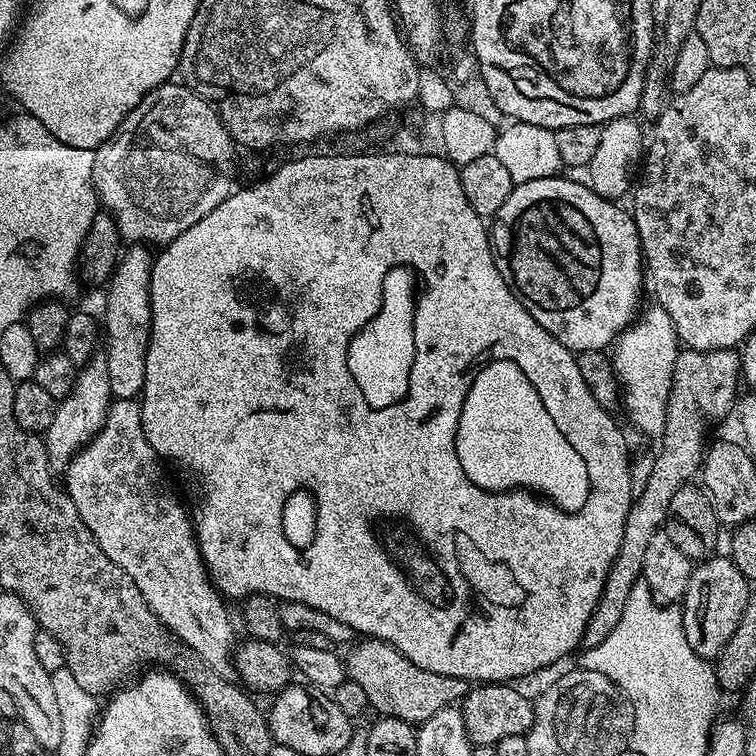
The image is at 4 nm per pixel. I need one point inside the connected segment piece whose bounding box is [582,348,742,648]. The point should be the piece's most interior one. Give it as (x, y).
(704, 384)

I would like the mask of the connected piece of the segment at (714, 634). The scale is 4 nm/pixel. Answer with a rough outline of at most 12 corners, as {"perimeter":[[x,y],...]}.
{"perimeter":[[727,555],[693,567],[686,642],[715,661],[742,622],[749,580]]}

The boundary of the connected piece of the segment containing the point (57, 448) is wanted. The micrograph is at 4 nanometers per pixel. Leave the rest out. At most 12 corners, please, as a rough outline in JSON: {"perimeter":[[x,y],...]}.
{"perimeter":[[103,354],[79,365],[42,433],[53,470],[98,434],[114,397]]}

